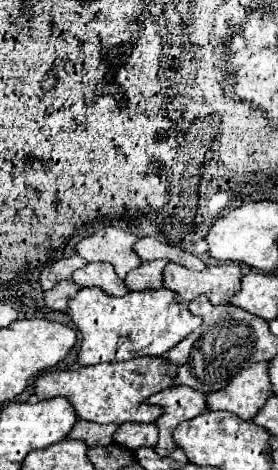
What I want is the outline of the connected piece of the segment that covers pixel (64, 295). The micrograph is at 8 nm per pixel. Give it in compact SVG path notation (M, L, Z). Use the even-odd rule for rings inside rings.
M62 280L58 286L54 286L52 290L46 292L46 304L52 310L66 310L68 308L68 300L78 292L78 284L74 284L72 280Z

